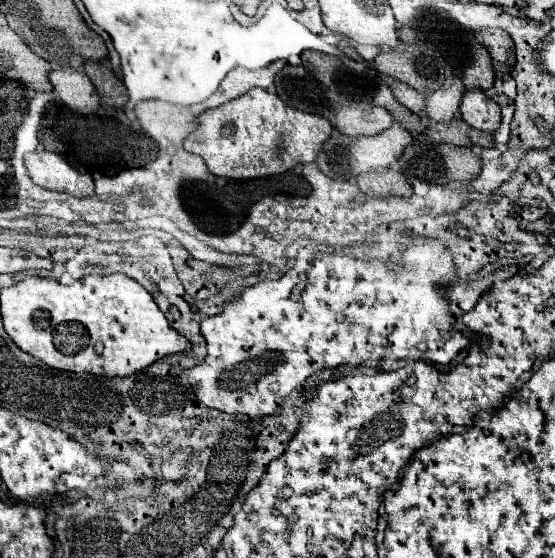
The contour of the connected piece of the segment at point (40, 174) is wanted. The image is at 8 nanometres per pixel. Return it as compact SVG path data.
M31 152L25 156L25 166L31 174L31 180L55 192L67 192L75 198L85 198L95 194L95 184L89 174L77 172L55 152Z

